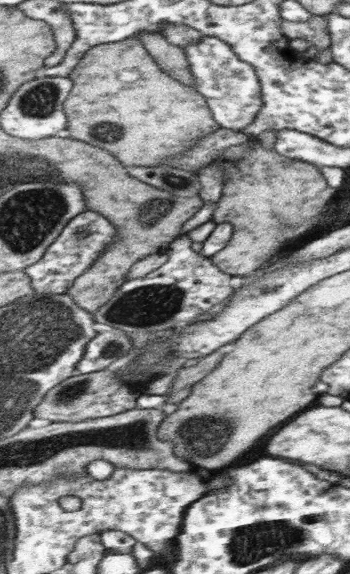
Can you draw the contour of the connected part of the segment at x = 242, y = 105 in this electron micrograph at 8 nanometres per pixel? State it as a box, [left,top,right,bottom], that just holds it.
[183,36,263,133]

